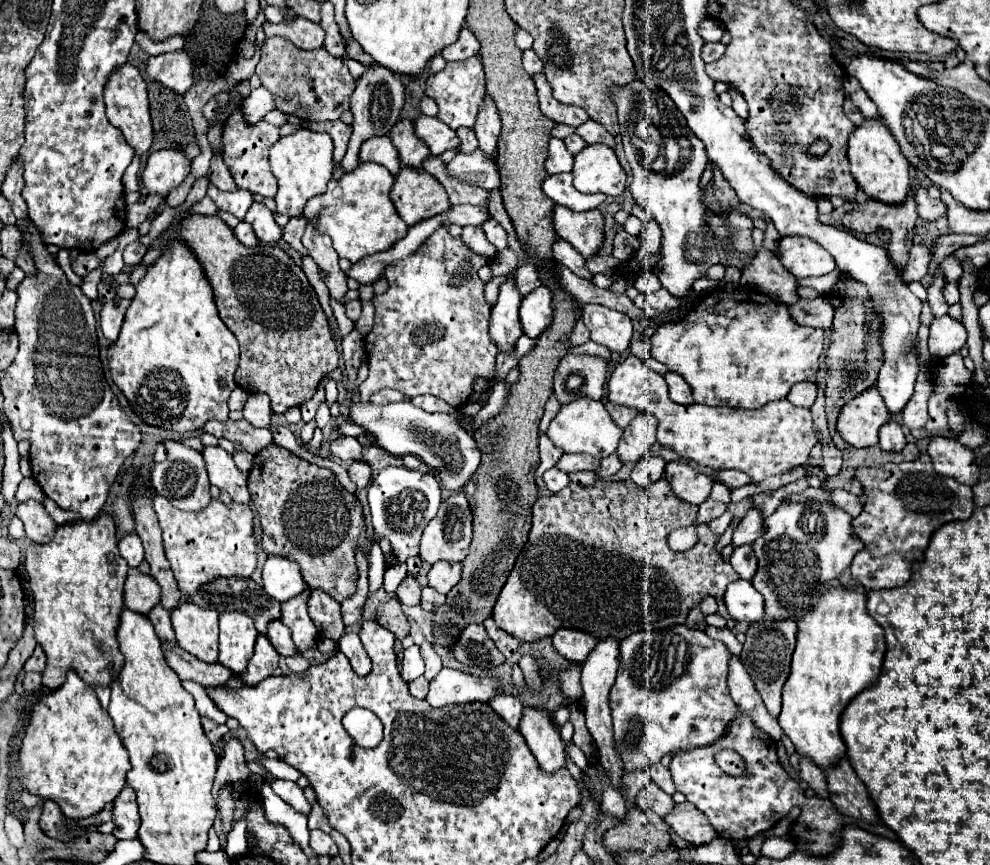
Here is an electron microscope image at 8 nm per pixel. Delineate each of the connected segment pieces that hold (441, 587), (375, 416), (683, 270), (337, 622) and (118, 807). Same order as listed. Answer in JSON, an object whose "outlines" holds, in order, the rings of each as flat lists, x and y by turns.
{"outlines":[[[436,562,430,572,428,572,428,580,430,580,430,586,434,590,438,590,440,594,448,594,456,582,460,580,460,570,462,570,462,564,454,564,454,562]],[[350,398,350,416,352,422,360,424,366,434,374,436,374,440,394,456,414,454,422,458,430,468,438,470,442,478,442,486,450,492,458,492,466,486,480,464,480,452,476,448,474,438,458,424,456,416,450,414,430,414,422,408,416,408,410,402,398,404,364,404,360,398]],[[612,84,610,96,618,110,622,146,624,146,626,158,628,158,632,174,634,174,630,192,632,192,634,200,642,208,646,208,662,228,662,262,656,266,656,274,666,290,670,290,674,296,684,296,696,278,702,278,712,264,720,262,720,256,718,256,718,250,714,244,714,234,710,232,710,228,704,220,704,212,710,206,708,206,706,198,702,198,702,192,700,192,700,176,708,164,704,144,696,136,692,136,692,140,688,140,692,152,686,158,686,162,682,164,682,168,678,168,674,174,644,168,640,152,632,144,632,132,628,130,630,110,632,110,630,84,624,84,624,86]],[[310,590,308,612,310,612,310,618,314,620,314,624,322,636,338,640,344,634,340,604,336,600,332,600,326,592]],[[126,786,118,794,118,798,114,800,112,812,114,812,114,824,116,824,112,834,120,840,134,840,140,828,140,814,138,814,134,790,130,786]]]}

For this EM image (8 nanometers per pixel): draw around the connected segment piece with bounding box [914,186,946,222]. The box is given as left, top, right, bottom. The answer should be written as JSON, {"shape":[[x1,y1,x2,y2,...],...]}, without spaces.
{"shape":[[916,188,916,204,918,204,918,214,928,220,928,222,936,222,938,218,946,216,946,208,942,204,940,198,930,198,926,188]]}

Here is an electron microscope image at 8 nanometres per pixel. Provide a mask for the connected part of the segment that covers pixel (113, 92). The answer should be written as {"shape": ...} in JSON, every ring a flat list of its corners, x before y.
{"shape":[[122,64,112,72,108,78,108,84,104,88,104,102,106,102,106,116,108,120,124,134,128,144,136,150,136,154,148,152,152,144,152,122,148,112,148,94,146,94,146,82,140,76,138,68,132,64]]}

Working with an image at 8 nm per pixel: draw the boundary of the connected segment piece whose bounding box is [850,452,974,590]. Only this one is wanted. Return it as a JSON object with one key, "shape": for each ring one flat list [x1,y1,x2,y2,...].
{"shape":[[926,452,914,462,856,468,854,478,862,484,864,508,862,514,852,520,852,530,866,548,856,554,850,570,852,578,866,590,902,586,910,578,912,562,918,560,928,546,932,532,946,522,966,520,974,512,970,486,934,472]]}

